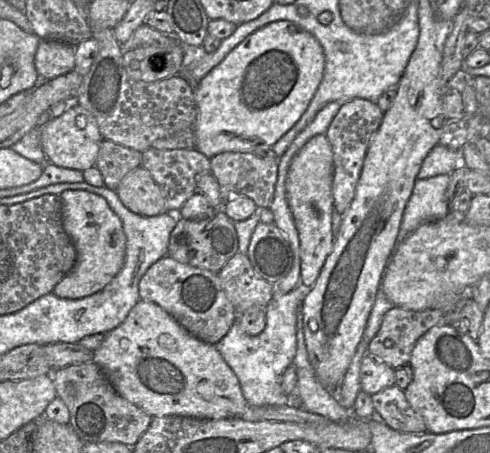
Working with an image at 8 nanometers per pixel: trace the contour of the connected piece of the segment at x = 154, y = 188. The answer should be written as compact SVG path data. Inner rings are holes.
M142 166L128 172L115 192L124 206L138 215L151 217L167 213L161 189Z

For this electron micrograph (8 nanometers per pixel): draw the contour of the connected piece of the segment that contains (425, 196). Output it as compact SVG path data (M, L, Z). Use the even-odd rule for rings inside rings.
M441 174L427 179L416 179L406 204L397 236L397 245L421 224L444 219L449 211L446 190L450 176Z

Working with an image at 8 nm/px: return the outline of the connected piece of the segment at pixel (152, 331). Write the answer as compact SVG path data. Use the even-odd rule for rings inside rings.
M142 299L119 326L105 333L101 346L94 350L92 362L101 368L120 396L151 417L183 416L210 420L239 418L249 406L237 376L216 347L190 334L157 304Z

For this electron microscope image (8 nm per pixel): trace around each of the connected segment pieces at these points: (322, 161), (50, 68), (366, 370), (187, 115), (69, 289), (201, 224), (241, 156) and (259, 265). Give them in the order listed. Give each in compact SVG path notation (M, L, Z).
M320 134L311 138L293 157L286 178L286 197L300 238L301 283L308 288L312 288L315 284L333 249L335 239L332 231L333 176L331 144L326 135Z
M41 40L34 62L41 81L51 80L74 70L75 47L59 41Z
M365 355L360 366L361 390L369 395L395 385L395 369L372 355Z
M92 26L91 29L92 37L98 42L98 54L89 71L83 76L77 103L93 115L103 139L139 152L144 152L149 148L195 149L198 108L194 86L182 75L154 82L131 78L123 64L123 45L116 40L113 29L100 26Z
M84 190L61 193L62 224L76 249L76 264L53 289L59 298L81 299L102 290L121 270L126 253L126 235L119 217L106 199Z
M217 209L213 216L203 220L183 219L180 218L178 213L175 213L175 215L178 221L169 237L167 256L177 262L218 273L227 261L238 252L238 236L234 226L235 222L226 215L223 209Z
M223 152L210 158L211 173L219 184L223 202L246 196L259 208L269 208L278 177L278 160L262 159L250 152Z
M259 222L250 239L247 256L254 271L274 287L291 271L293 250L274 224Z

